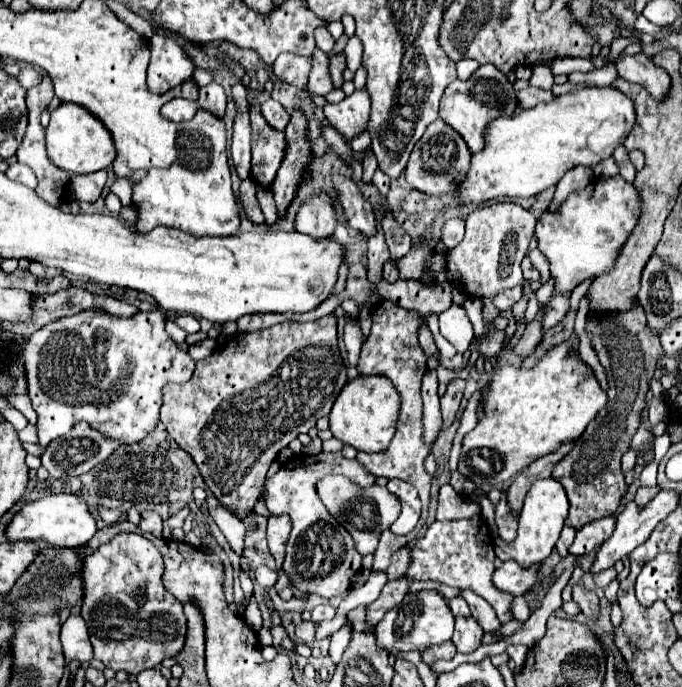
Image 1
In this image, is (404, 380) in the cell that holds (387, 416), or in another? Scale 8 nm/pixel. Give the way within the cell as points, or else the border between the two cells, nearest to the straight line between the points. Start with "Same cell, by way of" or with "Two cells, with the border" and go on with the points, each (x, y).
Two cells, with the border (358, 451), (375, 453), (386, 450), (396, 432), (397, 420), (401, 411), (401, 395), (388, 376), (360, 375)

